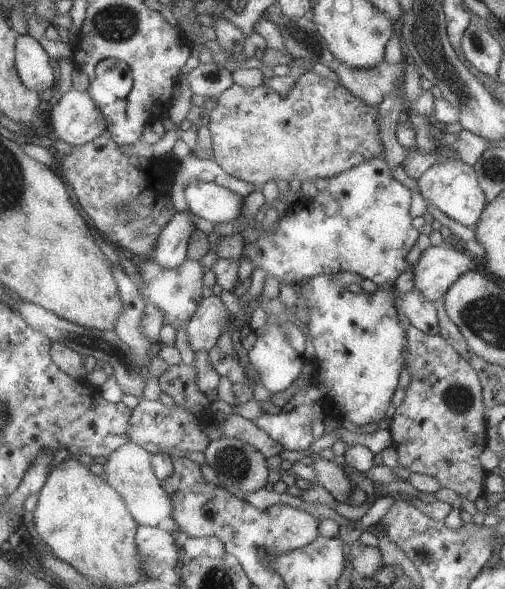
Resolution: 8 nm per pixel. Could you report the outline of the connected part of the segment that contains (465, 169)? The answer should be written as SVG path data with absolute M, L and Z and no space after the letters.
M459 160L433 163L419 176L416 182L424 200L428 200L435 208L441 209L445 216L466 227L473 228L475 226L486 203L486 198L477 182L472 166Z

